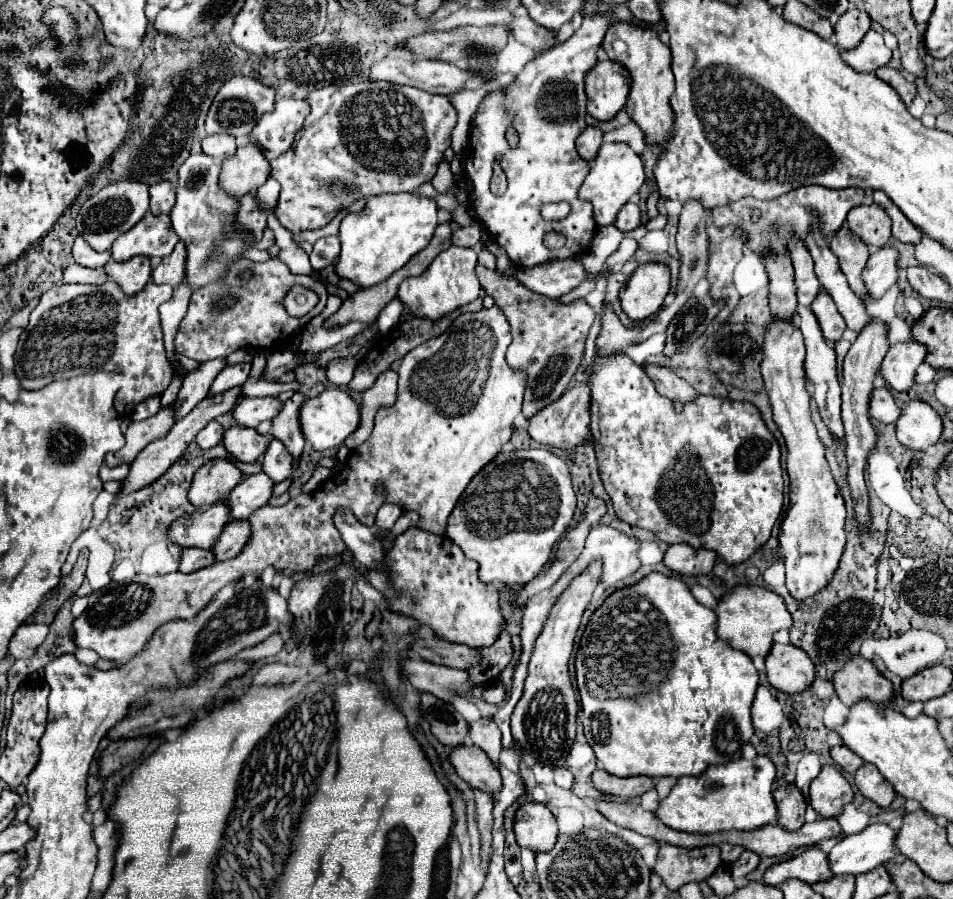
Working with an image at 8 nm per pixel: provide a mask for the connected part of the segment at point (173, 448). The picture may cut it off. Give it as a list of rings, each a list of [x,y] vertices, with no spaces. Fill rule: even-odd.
[[[236,386],[236,388],[232,388],[232,390],[226,390],[224,394],[214,394],[214,396],[204,398],[190,414],[186,414],[184,418],[180,418],[180,420],[170,428],[170,432],[168,432],[164,438],[158,438],[158,440],[154,440],[152,444],[148,444],[148,446],[136,456],[136,460],[132,462],[130,474],[128,474],[126,480],[124,480],[124,488],[122,488],[120,496],[122,496],[122,494],[130,494],[130,492],[134,492],[134,490],[140,490],[142,486],[148,486],[150,482],[154,482],[156,478],[160,478],[160,476],[184,454],[184,450],[186,450],[188,444],[196,438],[196,434],[198,434],[210,420],[214,420],[214,418],[218,418],[218,416],[230,412],[230,410],[234,408],[234,402],[240,400],[240,396],[242,396],[242,388]]]

